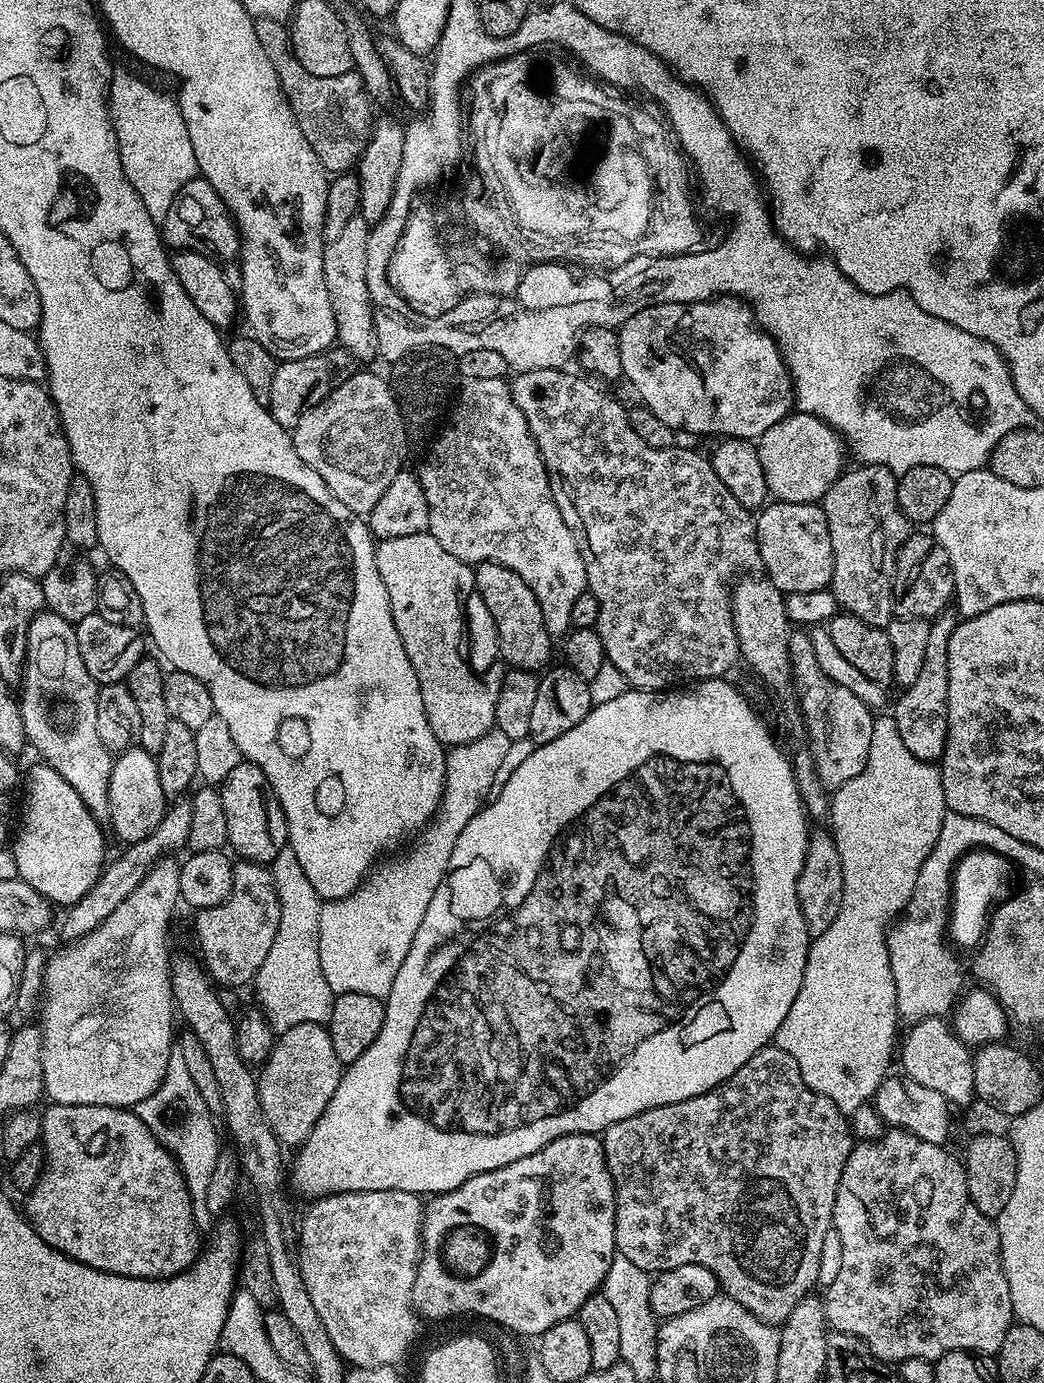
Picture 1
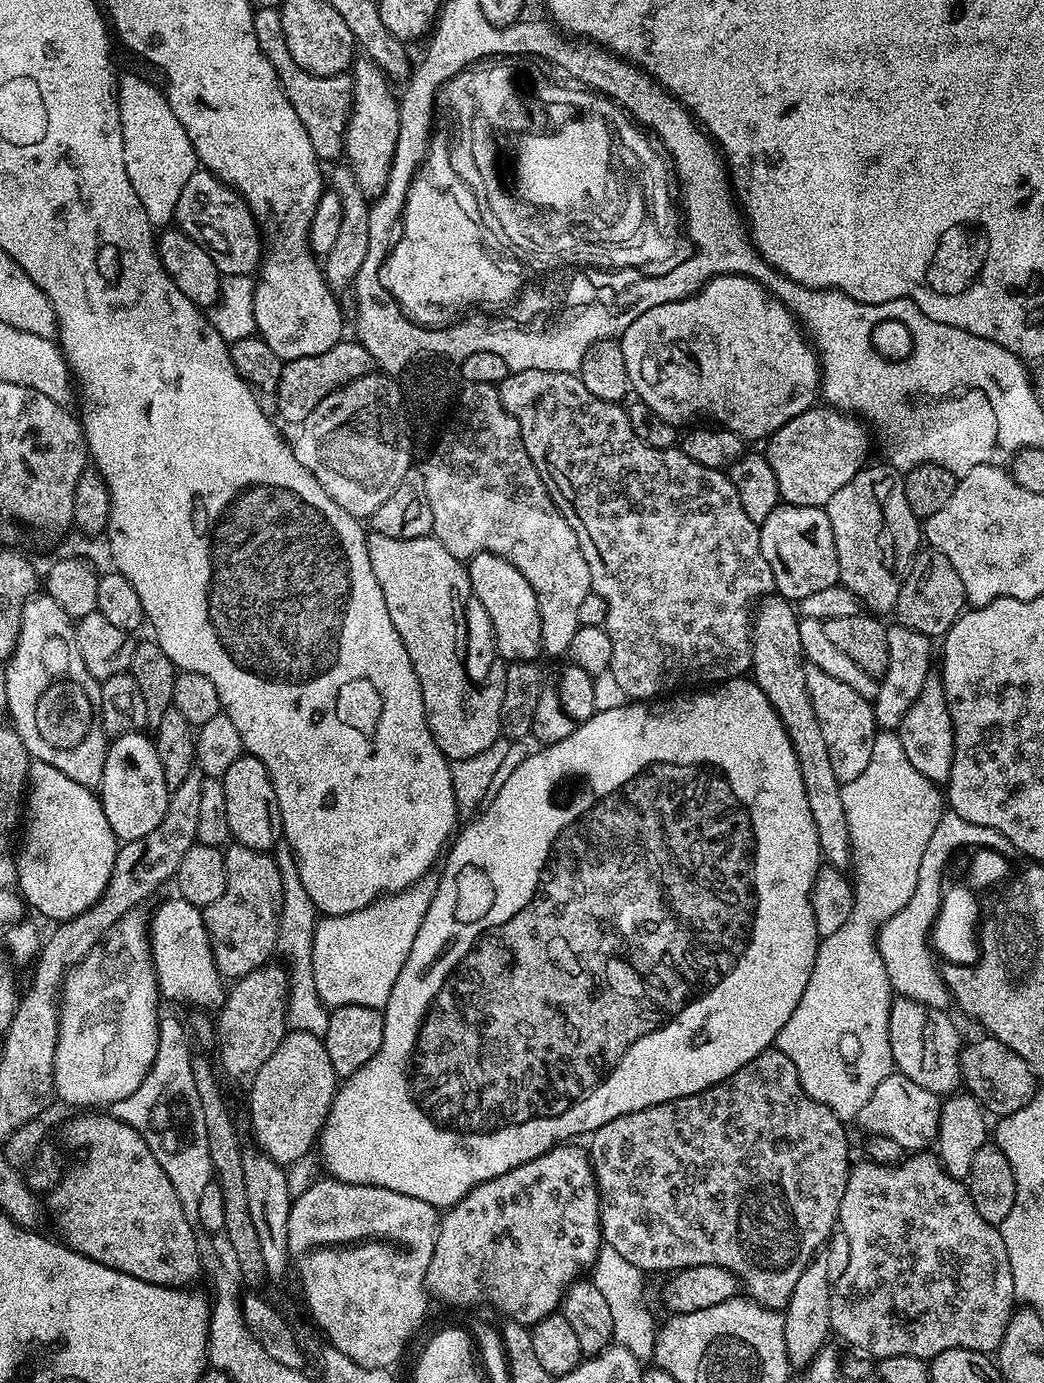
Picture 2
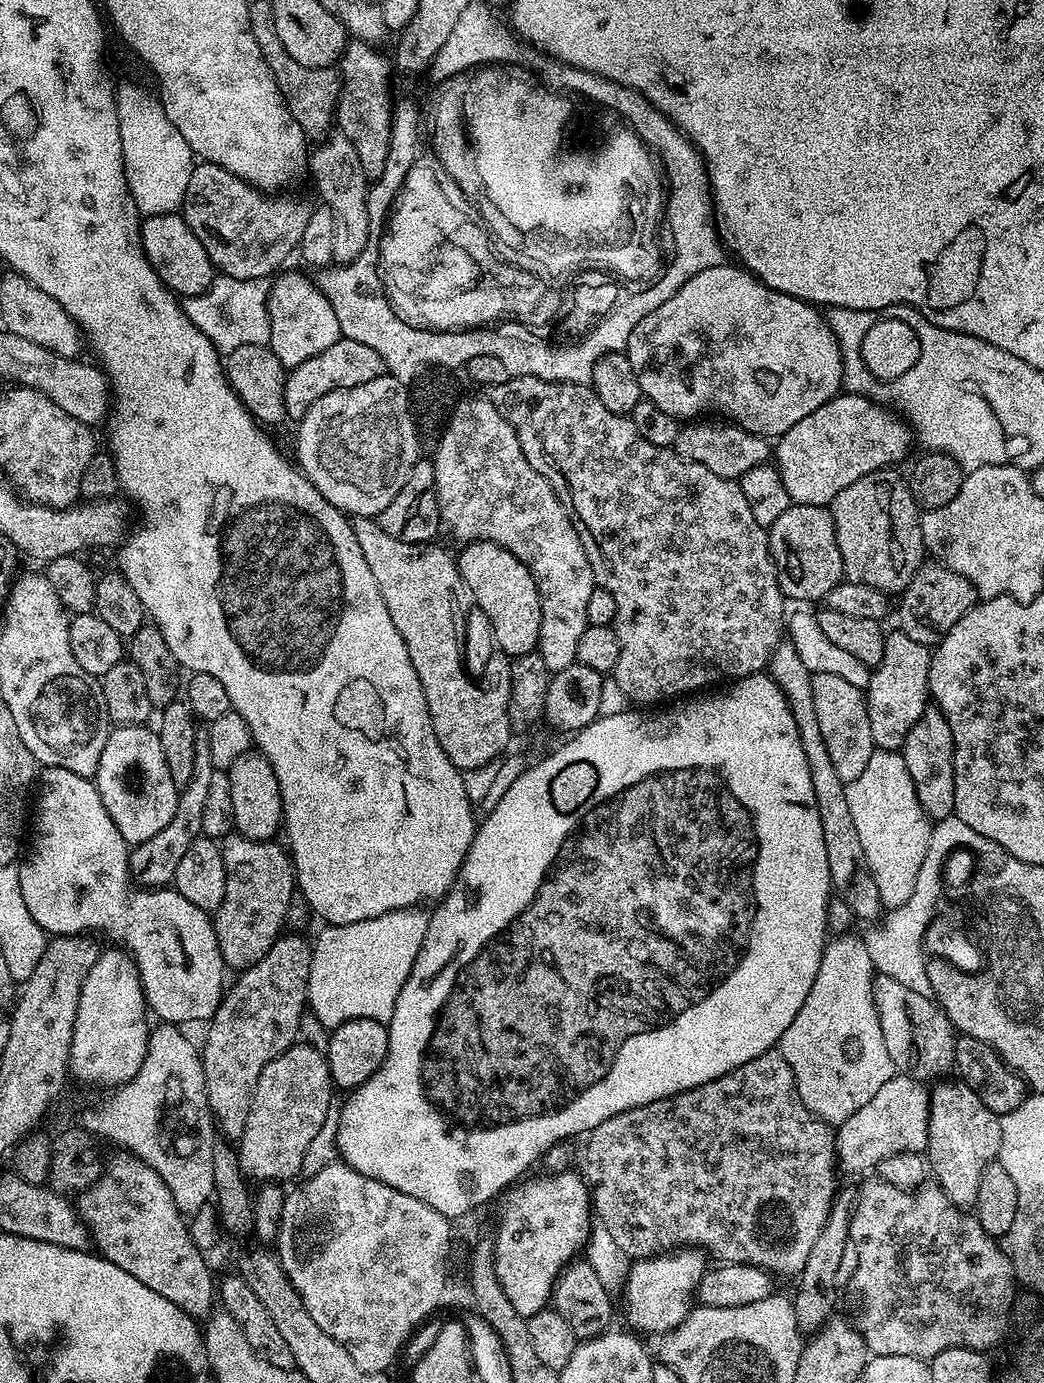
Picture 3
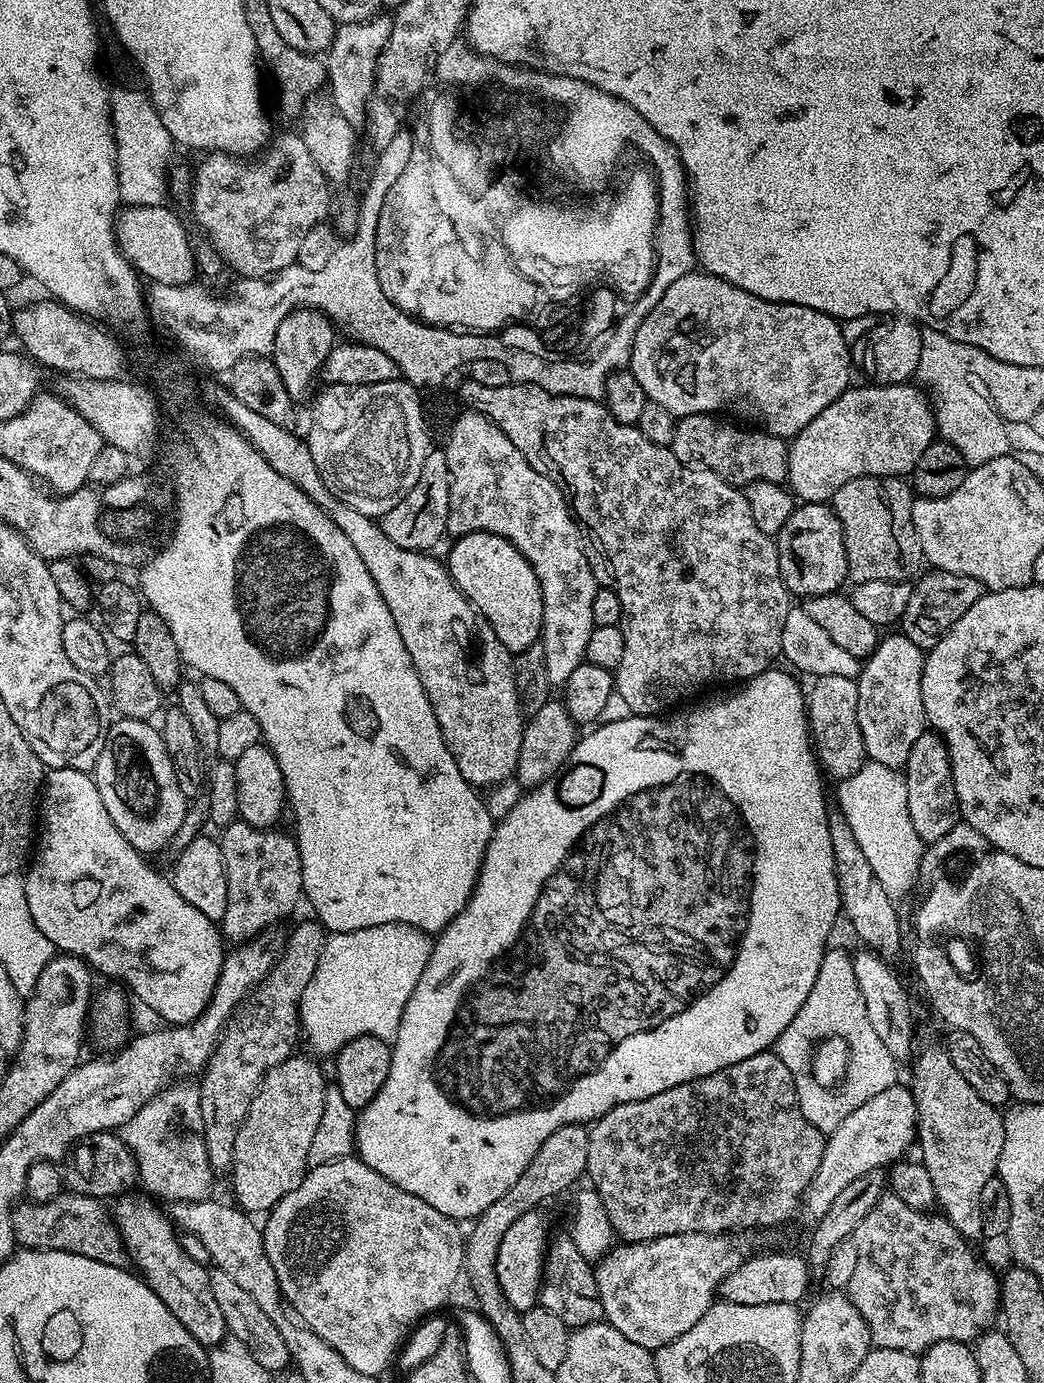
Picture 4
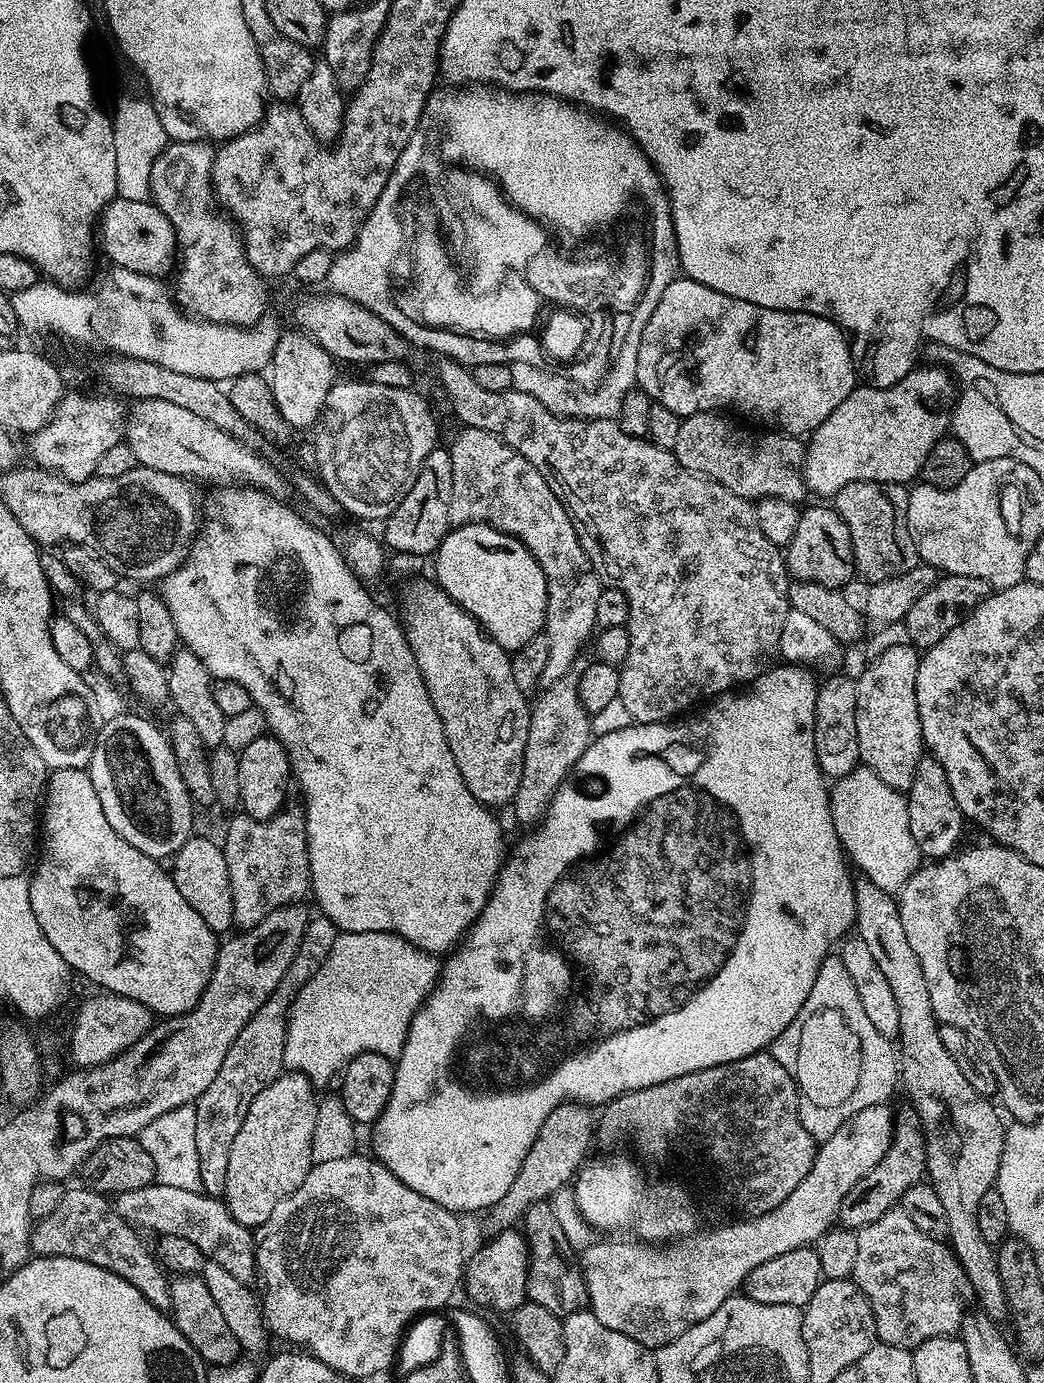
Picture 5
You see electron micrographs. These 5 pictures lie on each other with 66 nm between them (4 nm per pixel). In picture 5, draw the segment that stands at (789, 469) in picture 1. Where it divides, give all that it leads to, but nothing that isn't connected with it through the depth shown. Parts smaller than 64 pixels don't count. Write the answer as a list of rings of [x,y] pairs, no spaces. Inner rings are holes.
[[[917,366],[901,381],[885,388],[857,386],[846,402],[842,402],[842,406],[838,406],[838,410],[834,410],[834,414],[830,414],[830,418],[826,418],[826,422],[811,433],[804,453],[804,485],[813,497],[834,498],[838,490],[850,482],[873,480],[908,486],[919,477],[926,454],[930,454],[930,450],[934,450],[934,442],[941,440],[949,431],[952,409],[958,395],[949,369],[943,366],[928,367],[932,368]]]

